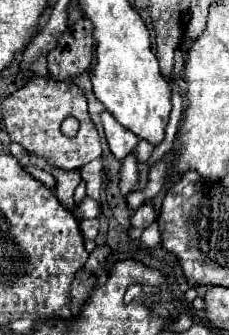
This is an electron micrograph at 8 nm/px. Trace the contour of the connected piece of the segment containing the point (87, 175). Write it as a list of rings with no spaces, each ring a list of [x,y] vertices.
[[[97,158],[81,168],[81,178],[87,184],[87,196],[99,200],[101,194],[101,180],[103,180],[103,162]]]

